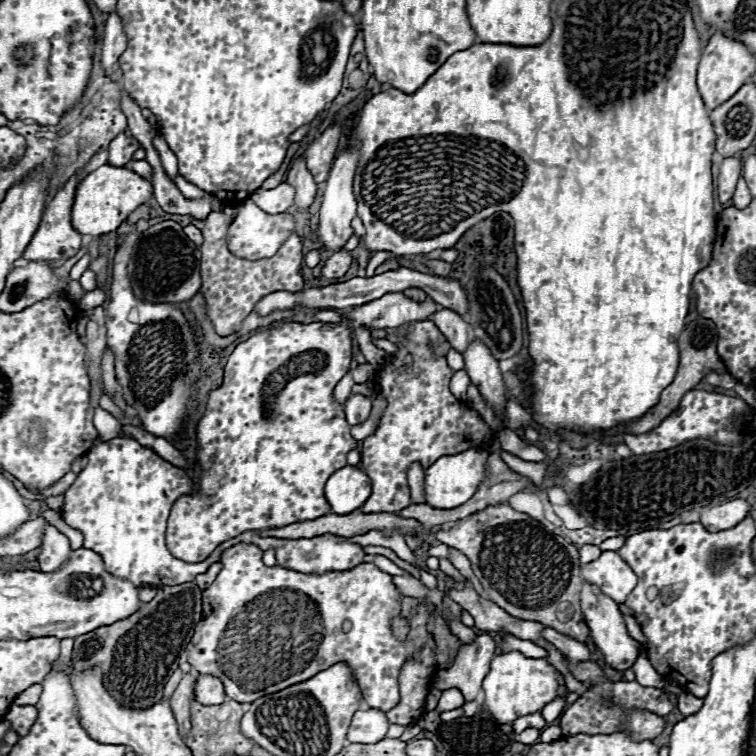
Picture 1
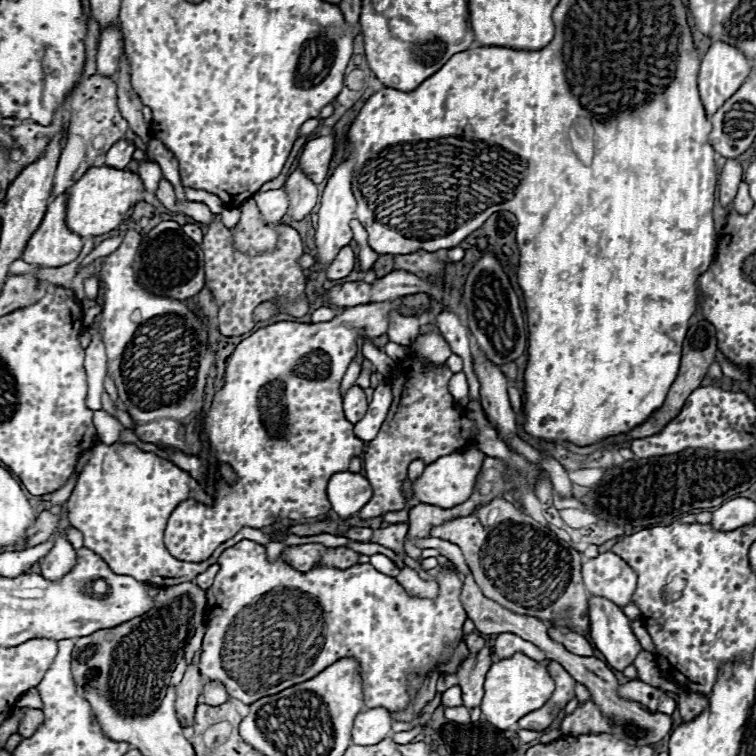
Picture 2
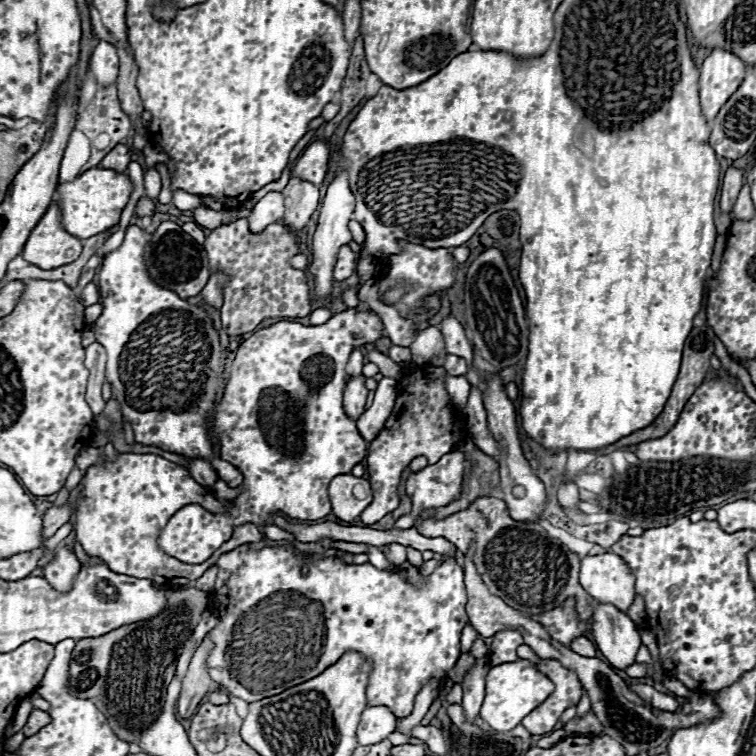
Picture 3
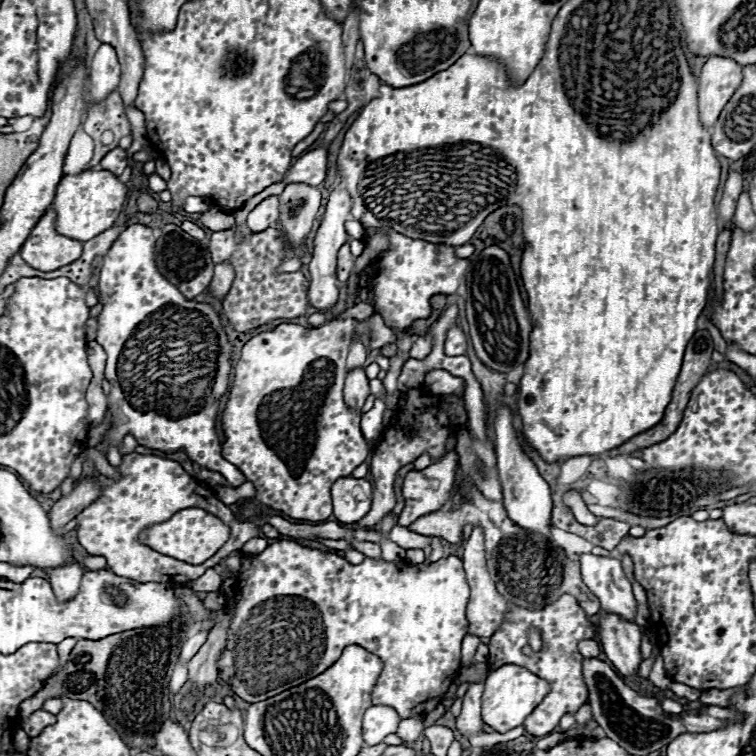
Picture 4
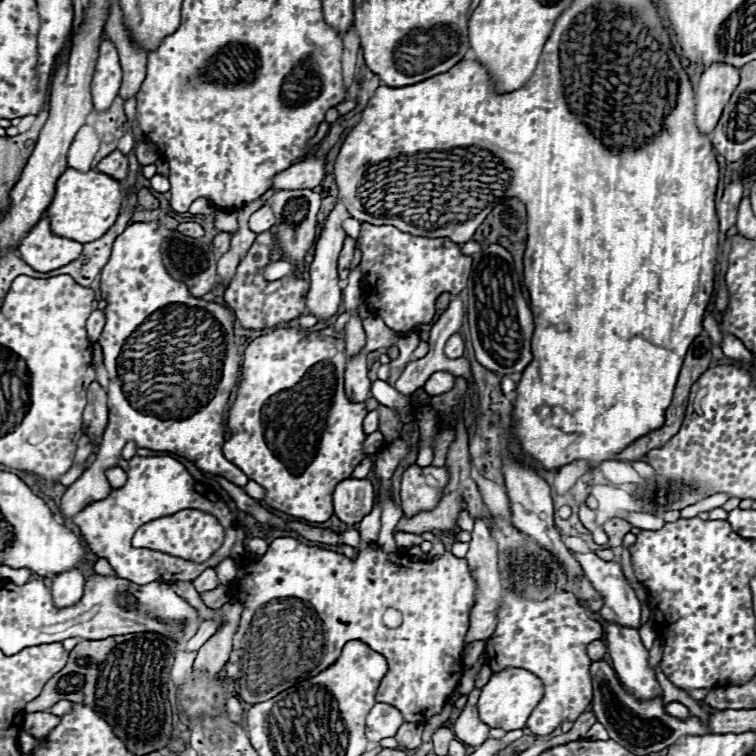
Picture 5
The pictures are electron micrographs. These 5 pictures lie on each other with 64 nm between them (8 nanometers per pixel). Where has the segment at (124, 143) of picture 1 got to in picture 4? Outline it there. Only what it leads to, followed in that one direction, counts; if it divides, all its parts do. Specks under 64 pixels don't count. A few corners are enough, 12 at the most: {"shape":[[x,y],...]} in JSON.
{"shape":[[120,146],[102,158],[100,168],[120,176],[128,166],[128,152]]}

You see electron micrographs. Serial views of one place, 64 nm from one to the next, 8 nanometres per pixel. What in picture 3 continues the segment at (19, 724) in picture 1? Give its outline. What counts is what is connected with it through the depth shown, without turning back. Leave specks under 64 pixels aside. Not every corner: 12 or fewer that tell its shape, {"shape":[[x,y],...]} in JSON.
{"shape":[[32,710],[26,726],[24,736],[36,734],[50,722],[44,710]]}

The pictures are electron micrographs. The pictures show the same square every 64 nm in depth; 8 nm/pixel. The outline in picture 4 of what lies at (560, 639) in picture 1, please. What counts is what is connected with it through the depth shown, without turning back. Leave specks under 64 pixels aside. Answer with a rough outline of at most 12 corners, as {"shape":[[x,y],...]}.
{"shape":[[584,640],[578,650],[584,658],[596,658],[600,646],[596,640]]}

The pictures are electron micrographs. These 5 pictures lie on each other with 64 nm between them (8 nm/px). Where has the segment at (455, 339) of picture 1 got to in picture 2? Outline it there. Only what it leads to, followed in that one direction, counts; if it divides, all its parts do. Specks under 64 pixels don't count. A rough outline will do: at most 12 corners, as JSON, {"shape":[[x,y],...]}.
{"shape":[[450,310],[436,316],[440,334],[464,360],[470,398],[480,400],[468,332]]}

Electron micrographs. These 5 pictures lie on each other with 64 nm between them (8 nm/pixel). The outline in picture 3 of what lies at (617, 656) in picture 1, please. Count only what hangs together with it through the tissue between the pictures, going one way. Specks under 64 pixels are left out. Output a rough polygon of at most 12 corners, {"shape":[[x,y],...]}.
{"shape":[[594,606],[592,636],[618,670],[642,644],[636,624],[616,606]]}

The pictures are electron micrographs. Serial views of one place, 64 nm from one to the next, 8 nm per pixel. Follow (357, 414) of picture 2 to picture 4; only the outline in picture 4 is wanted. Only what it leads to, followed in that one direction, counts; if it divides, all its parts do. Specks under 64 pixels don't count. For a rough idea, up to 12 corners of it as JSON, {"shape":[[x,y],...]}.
{"shape":[[362,368],[350,370],[344,386],[348,408],[362,408],[368,378]]}

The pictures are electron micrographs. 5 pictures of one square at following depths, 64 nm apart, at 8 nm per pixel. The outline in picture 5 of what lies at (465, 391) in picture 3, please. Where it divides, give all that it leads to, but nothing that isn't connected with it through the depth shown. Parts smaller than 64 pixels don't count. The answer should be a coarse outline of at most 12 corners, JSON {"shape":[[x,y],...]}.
{"shape":[[434,372],[424,390],[430,396],[450,392],[454,376],[450,372]]}

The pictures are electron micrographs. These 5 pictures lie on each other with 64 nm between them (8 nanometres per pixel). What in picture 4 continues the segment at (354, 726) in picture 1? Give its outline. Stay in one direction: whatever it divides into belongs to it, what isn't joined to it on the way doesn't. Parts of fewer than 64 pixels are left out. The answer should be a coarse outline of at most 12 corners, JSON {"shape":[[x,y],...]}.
{"shape":[[370,706],[362,722],[366,746],[384,742],[400,716],[390,706]]}

